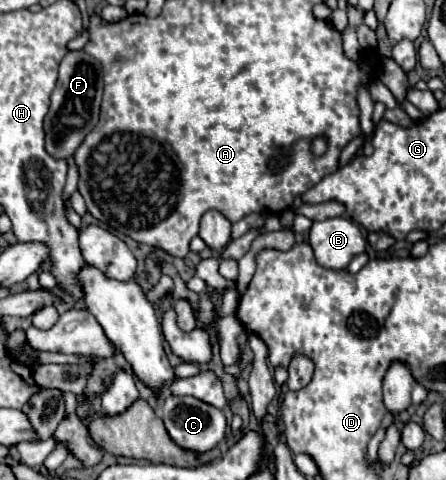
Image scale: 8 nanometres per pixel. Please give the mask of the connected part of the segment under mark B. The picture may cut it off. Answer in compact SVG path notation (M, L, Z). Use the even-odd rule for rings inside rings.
M346 217L316 221L310 229L308 243L316 263L328 269L346 269L348 263L366 251L366 239L356 223Z

